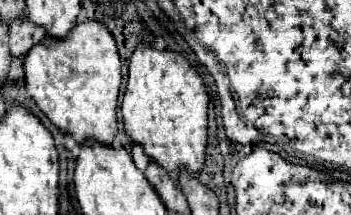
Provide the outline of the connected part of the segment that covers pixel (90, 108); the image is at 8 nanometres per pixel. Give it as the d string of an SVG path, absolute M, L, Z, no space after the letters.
M86 21L74 27L66 39L46 37L30 49L24 59L26 91L52 125L72 135L78 145L88 139L100 145L112 145L118 133L116 105L122 83L120 67L122 63L112 33L102 23Z

